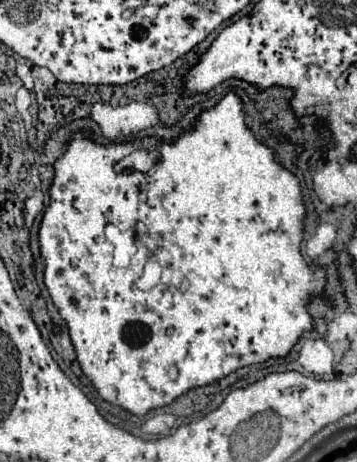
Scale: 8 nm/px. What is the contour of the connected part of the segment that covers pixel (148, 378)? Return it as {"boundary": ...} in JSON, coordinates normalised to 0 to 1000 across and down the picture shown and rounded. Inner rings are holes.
{"boundary":[[[644,201],[644,206],[633,206],[599,236],[566,245],[566,249],[555,253],[549,279],[515,288],[504,301],[487,305],[487,314],[459,314],[459,310],[448,310],[445,297],[403,297],[401,301],[373,301],[347,310],[314,307],[291,316],[258,303],[255,284],[230,284],[230,288],[213,288],[213,292],[196,301],[196,310],[190,310],[179,335],[151,353],[151,374],[157,374],[157,379],[151,379],[151,396],[146,396],[146,405],[140,405],[140,444],[134,444],[134,452],[129,452],[123,470],[118,470],[118,487],[112,487],[112,543],[118,543],[118,556],[123,556],[123,565],[129,565],[123,617],[129,617],[134,634],[146,639],[146,652],[151,652],[151,660],[157,660],[168,686],[174,686],[174,690],[185,695],[185,703],[196,708],[196,734],[202,734],[202,742],[207,742],[207,755],[213,755],[218,781],[224,781],[224,790],[230,790],[230,803],[252,816],[252,825],[258,825],[263,838],[275,842],[280,859],[286,859],[291,868],[314,872],[314,877],[331,877],[331,881],[342,881],[342,885],[375,894],[375,898],[409,898],[409,894],[426,890],[426,885],[459,881],[459,877],[482,872],[487,864],[499,864],[499,859],[504,859],[510,851],[521,851],[527,842],[560,838],[560,833],[583,833],[583,829],[594,829],[594,825],[611,825],[611,820],[633,816],[639,807],[650,807],[650,803],[661,803],[661,799],[672,799],[672,794],[689,794],[689,790],[706,790],[706,786],[734,786],[734,781],[745,781],[745,777],[756,777],[756,773],[796,773],[796,768],[807,768],[807,760],[824,751],[824,742],[835,738],[835,729],[840,729],[852,716],[874,712],[874,686],[863,682],[863,647],[902,634],[902,621],[908,621],[908,591],[902,591],[902,582],[863,578],[863,574],[852,569],[846,552],[840,552],[846,478],[852,478],[852,444],[846,444],[840,400],[835,400],[835,387],[829,387],[812,370],[790,366],[790,361],[768,348],[762,323],[751,323],[751,318],[739,318],[728,305],[717,305],[711,288],[689,275],[689,262],[683,262],[683,258],[689,258],[689,253],[683,253],[683,245],[678,245],[678,223],[672,223],[672,214],[667,214],[655,201]],[[389,316],[431,316],[448,327],[448,344],[443,344],[443,353],[431,357],[431,366],[415,370],[415,374],[331,374],[331,379],[325,379],[319,357],[350,338],[370,331],[373,325],[389,320]],[[392,405],[403,405],[409,418],[415,418],[409,435],[392,435],[392,431],[387,431]],[[476,794],[493,794],[493,803],[499,803],[499,812],[493,812],[487,820],[476,816]]]}

